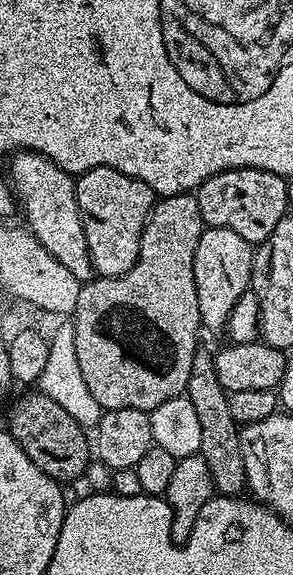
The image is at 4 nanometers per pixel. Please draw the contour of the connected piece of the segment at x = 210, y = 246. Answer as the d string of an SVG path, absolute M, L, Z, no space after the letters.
M218 226L202 229L199 236L199 248L195 248L195 292L199 296L201 325L206 331L224 331L227 320L231 316L231 308L235 308L239 296L243 296L243 292L250 289L253 252L254 247L247 240L243 240L243 236L239 236L239 232L231 232L227 228Z

